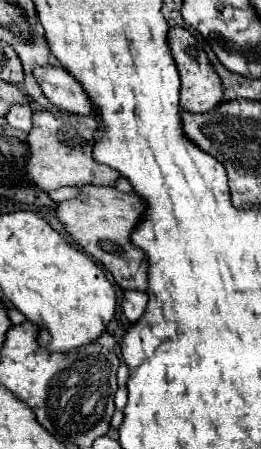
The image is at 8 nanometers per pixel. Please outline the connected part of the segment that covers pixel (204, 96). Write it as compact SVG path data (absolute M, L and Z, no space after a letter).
M172 26L168 30L168 46L180 74L180 108L186 112L204 112L204 110L208 112L216 104L220 104L220 100L224 98L220 78L216 76L216 72L212 72L212 64L200 42L186 28Z

